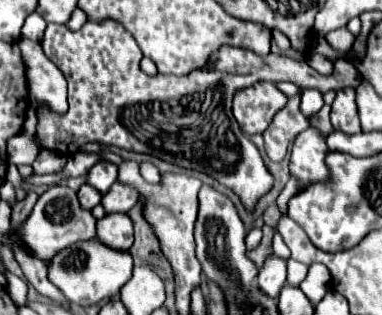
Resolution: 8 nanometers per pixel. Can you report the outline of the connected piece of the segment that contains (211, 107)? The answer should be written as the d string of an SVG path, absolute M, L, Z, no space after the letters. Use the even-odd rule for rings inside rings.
M106 18L102 22L86 22L80 30L72 32L66 26L58 24L48 24L44 38L42 38L42 50L44 54L62 70L62 74L68 80L68 112L62 116L46 114L44 110L38 114L38 138L44 148L54 150L54 152L78 152L86 142L100 142L100 144L110 144L118 146L130 152L142 152L142 154L152 154L158 156L166 162L172 162L176 166L188 168L188 170L198 170L214 180L218 180L222 186L234 190L234 194L242 200L244 208L248 212L254 212L258 200L268 194L274 186L274 176L268 172L258 148L252 144L248 136L242 134L234 114L232 114L232 96L238 88L242 86L252 86L260 80L264 82L294 82L302 90L304 88L318 88L322 92L328 90L340 90L344 86L358 86L360 76L358 70L346 62L338 60L334 64L334 72L330 76L318 76L314 68L308 66L304 58L292 58L286 54L270 52L268 56L260 58L254 56L254 52L242 52L242 48L222 48L218 52L218 64L214 64L216 72L222 72L220 82L210 82L202 80L200 84L196 82L194 74L190 76L148 76L140 70L140 58L142 52L134 40L134 36L124 30L124 26L112 18Z

